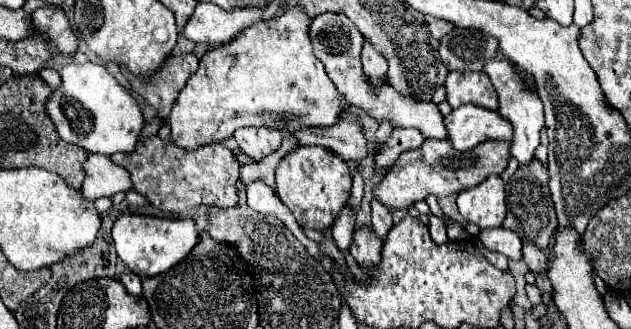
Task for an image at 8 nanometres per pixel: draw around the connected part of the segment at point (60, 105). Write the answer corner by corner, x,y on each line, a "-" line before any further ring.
67,64
59,74
63,84
47,102
47,114
55,122
59,136
87,152
105,156
115,152
133,152
145,126
145,118
131,92
125,90
101,64

